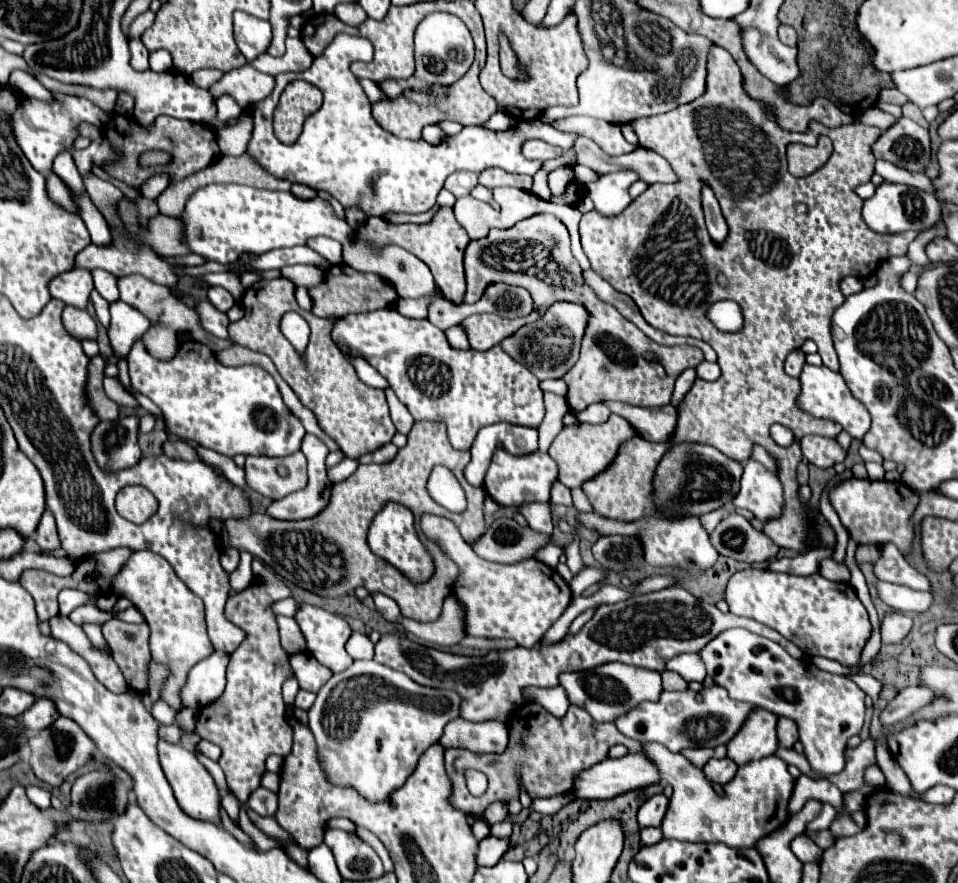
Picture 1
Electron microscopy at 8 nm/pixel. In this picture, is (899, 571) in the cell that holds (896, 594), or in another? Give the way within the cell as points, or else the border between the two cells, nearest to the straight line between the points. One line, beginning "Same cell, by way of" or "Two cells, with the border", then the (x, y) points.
Two cells, with the border (880, 581), (894, 583), (897, 585), (904, 585), (905, 587), (917, 591), (931, 592)

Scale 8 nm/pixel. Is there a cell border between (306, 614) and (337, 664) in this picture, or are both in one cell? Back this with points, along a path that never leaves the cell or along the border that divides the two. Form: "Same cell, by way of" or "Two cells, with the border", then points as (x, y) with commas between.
Same cell, by way of (321, 618)

